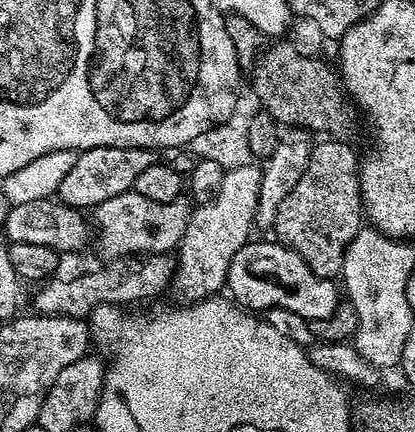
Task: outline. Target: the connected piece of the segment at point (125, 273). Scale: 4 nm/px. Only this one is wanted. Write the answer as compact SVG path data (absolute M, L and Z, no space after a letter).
M131 254L108 260L105 266L77 277L52 278L42 284L35 297L34 309L42 316L88 318L99 305L130 305L135 301L151 299L169 289L175 276L176 258L172 254Z

